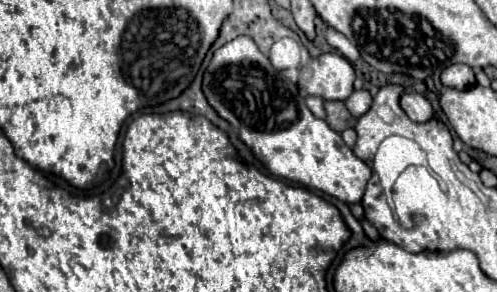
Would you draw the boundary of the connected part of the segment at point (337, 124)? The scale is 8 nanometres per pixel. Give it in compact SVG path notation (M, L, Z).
M339 100L325 102L325 110L327 110L327 122L329 122L329 126L333 130L337 130L337 132L343 132L345 128L349 128L349 126L355 124L355 118L345 108L345 102L339 102Z

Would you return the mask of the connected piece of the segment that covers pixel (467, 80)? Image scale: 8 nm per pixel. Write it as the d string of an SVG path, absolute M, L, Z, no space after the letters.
M453 64L453 66L449 66L449 68L445 68L445 70L441 72L441 82L443 82L447 88L467 90L467 88L471 88L477 80L475 80L473 70L471 70L467 64Z

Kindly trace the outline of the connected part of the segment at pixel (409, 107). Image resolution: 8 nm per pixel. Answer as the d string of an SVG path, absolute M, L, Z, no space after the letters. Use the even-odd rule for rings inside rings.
M415 92L403 94L399 102L401 102L403 112L415 122L425 122L433 116L433 108L431 108L429 100L425 100L421 94L415 94Z

